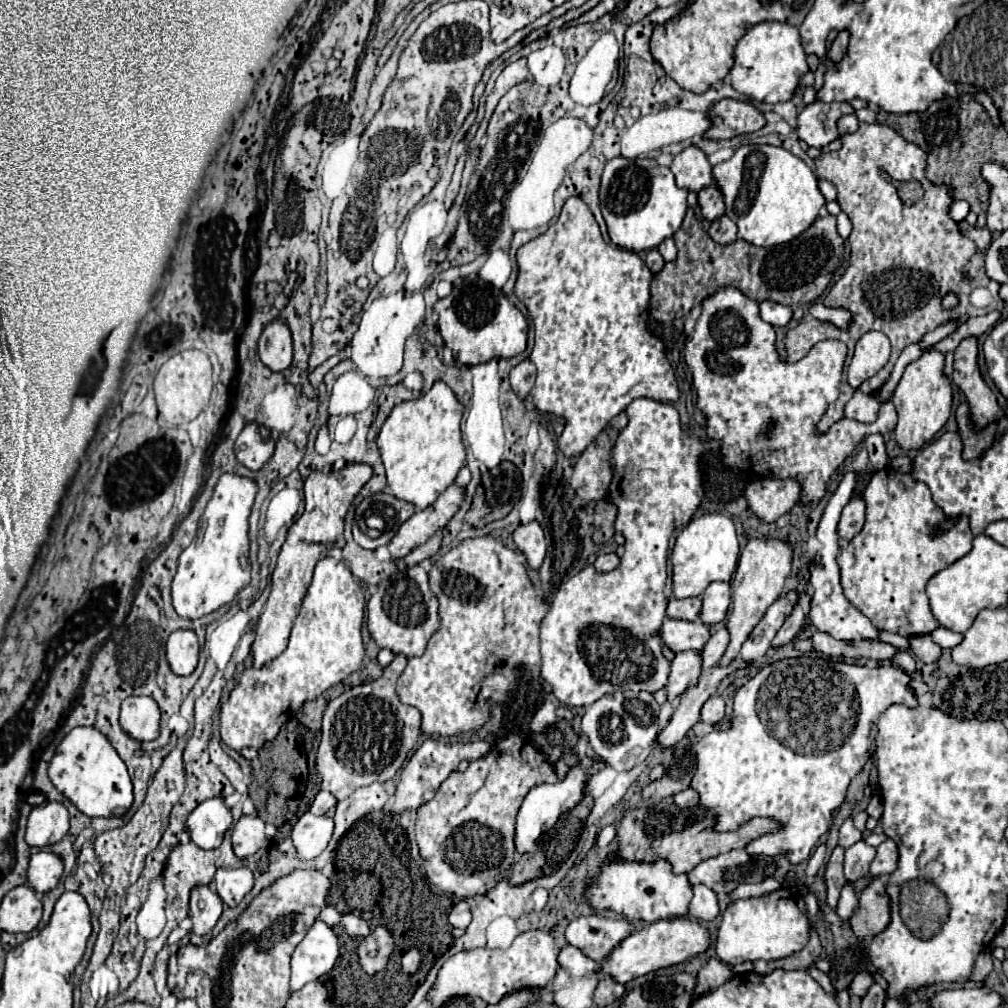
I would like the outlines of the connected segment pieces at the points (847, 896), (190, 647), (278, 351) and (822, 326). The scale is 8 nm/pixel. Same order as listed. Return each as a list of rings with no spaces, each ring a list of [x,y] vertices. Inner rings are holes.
[[[847,882],[847,884],[843,886],[843,890],[841,890],[839,904],[837,904],[837,910],[835,910],[835,912],[837,912],[843,920],[849,920],[849,918],[855,914],[857,906],[859,906],[859,894],[855,892],[853,884]]]
[[[175,630],[167,640],[167,660],[173,672],[189,676],[199,660],[197,634],[193,630]]]
[[[273,320],[263,328],[259,338],[259,356],[261,362],[273,372],[281,372],[291,364],[293,340],[287,320]]]
[[[859,124],[859,130],[853,134],[841,136],[841,142],[843,142],[843,146],[839,152],[827,152],[815,160],[817,176],[823,180],[831,180],[837,186],[837,202],[839,202],[841,210],[853,222],[853,232],[849,236],[849,246],[851,246],[849,268],[829,290],[823,304],[833,306],[833,308],[837,308],[837,306],[849,308],[853,312],[853,328],[849,328],[849,332],[837,332],[837,328],[833,328],[831,324],[825,324],[825,322],[819,322],[813,318],[805,318],[803,322],[799,322],[799,326],[795,330],[787,332],[787,338],[785,338],[787,360],[789,362],[801,360],[821,340],[841,340],[847,344],[847,360],[845,360],[845,368],[847,368],[857,340],[869,330],[881,330],[889,336],[893,354],[891,354],[889,362],[875,376],[871,376],[867,382],[863,382],[859,386],[861,392],[875,394],[879,390],[879,386],[883,386],[885,380],[891,376],[891,370],[905,346],[919,342],[923,334],[927,334],[927,332],[935,330],[937,326],[947,324],[951,320],[965,322],[973,316],[985,316],[991,310],[1003,310],[1005,302],[999,298],[999,284],[985,274],[985,258],[983,258],[985,254],[979,252],[975,248],[975,244],[959,232],[957,222],[953,218],[949,218],[945,212],[945,206],[951,206],[951,202],[953,202],[951,188],[945,184],[933,184],[925,178],[925,152],[921,148],[905,142],[893,128],[881,126],[881,124]],[[879,170],[885,170],[893,180],[919,180],[925,186],[923,200],[919,200],[913,206],[905,206],[899,200],[895,186],[891,182],[885,182],[879,176]],[[963,272],[967,272],[973,280],[963,282]],[[977,286],[989,288],[989,292],[993,294],[993,302],[987,308],[973,308],[969,302],[969,292]],[[951,290],[959,294],[959,306],[953,310],[945,310],[945,308],[941,308],[941,298]]]

